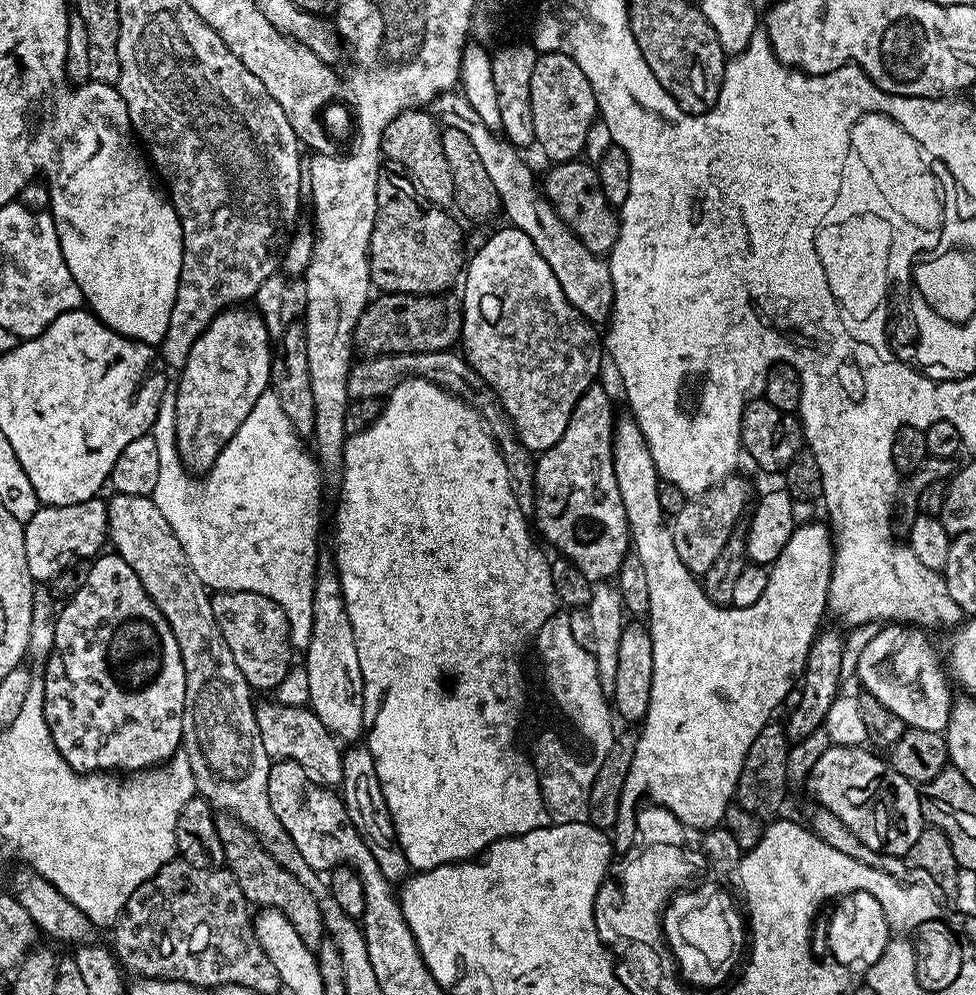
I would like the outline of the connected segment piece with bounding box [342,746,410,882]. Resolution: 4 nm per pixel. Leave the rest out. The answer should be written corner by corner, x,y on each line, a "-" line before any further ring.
348,746
343,749
344,780
342,783
342,799
350,814
350,822
358,830
358,834
366,842
370,854
374,854
374,862
378,862
378,870
386,874
393,882
400,882
409,875
406,854
396,837
392,816
388,813
386,798
382,794
382,786
378,782
378,774
374,770
374,758
367,746

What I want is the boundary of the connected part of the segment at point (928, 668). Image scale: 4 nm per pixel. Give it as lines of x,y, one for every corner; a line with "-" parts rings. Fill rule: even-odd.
889,623
881,632
866,645
862,656
858,660
856,676
861,680
863,691
868,692
882,706
887,706
902,718
908,728
921,728
931,732
943,733
948,724
948,715
952,709
954,692
948,689
948,680
940,669
940,656
932,649
928,641
929,633
920,627
909,626
906,623

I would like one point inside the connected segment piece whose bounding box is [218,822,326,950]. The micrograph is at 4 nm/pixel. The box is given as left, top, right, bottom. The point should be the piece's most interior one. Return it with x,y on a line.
266,882

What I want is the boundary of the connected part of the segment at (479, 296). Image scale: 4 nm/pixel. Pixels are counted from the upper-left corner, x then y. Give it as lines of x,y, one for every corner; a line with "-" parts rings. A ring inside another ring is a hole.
504,226
504,229
502,229
501,232
494,233
493,236
473,254
473,256
471,254
470,259
466,264
466,275
463,277
463,280
463,355
472,365
473,370
475,370
477,374
481,376
482,380
488,383
489,387
495,392
499,407
506,413
507,419
514,429
516,438
519,439
533,454
539,454
546,450
550,450
550,446
554,446
554,442
558,442
558,438
562,438
562,434
570,422
570,414
574,410
578,398
582,398
582,394
586,389
592,387
594,378
596,378
592,376
596,376
600,372
600,352
602,356
601,333
599,336
599,334
592,329
595,328
593,321
587,320
586,317
569,302
566,298
566,294
562,290
562,286
558,286
558,278
554,278
554,270
550,270
550,262
546,262
546,258
542,258
542,254
538,254
534,242
530,242
530,238
526,238
526,234
517,228

